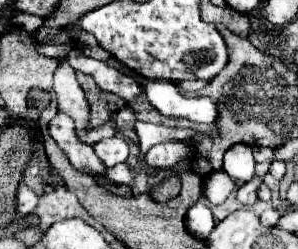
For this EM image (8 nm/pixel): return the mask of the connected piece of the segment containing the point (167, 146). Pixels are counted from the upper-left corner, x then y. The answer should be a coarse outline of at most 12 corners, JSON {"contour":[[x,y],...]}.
{"contour":[[171,140],[143,156],[149,168],[169,168],[191,162],[191,148]]}

